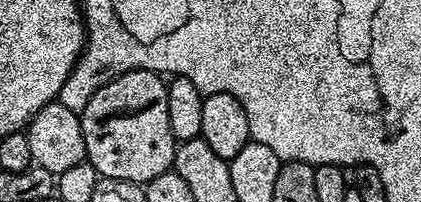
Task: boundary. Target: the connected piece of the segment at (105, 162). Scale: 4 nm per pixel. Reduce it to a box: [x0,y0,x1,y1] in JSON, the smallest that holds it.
[79,69,175,186]

